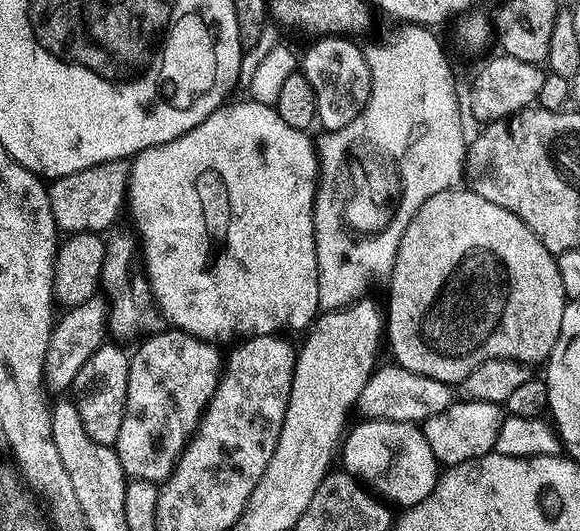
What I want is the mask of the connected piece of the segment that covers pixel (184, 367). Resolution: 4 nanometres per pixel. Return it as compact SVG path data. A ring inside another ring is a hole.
M167 327L164 333L153 333L138 346L140 349L135 354L130 354L131 366L127 380L125 411L121 419L121 431L113 448L128 478L136 477L162 483L175 470L179 456L187 448L191 434L203 418L203 412L207 410L207 404L211 402L215 388L219 386L221 353L219 357L218 351L215 350L218 348L212 342L202 341L200 337L183 333L174 327Z

